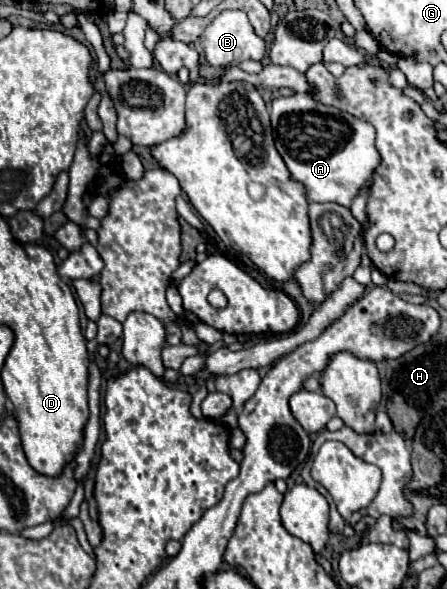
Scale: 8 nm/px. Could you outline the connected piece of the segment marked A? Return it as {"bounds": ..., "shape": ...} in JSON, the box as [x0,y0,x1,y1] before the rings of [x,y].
{"bounds":[271,94,381,206],"shape":[[[293,94],[289,98],[275,98],[271,104],[271,124],[275,146],[283,156],[293,180],[301,180],[307,186],[309,202],[337,202],[351,206],[357,192],[373,178],[373,172],[381,164],[381,156],[375,148],[375,128],[349,112],[335,106],[325,106],[317,102],[311,94]]]}

